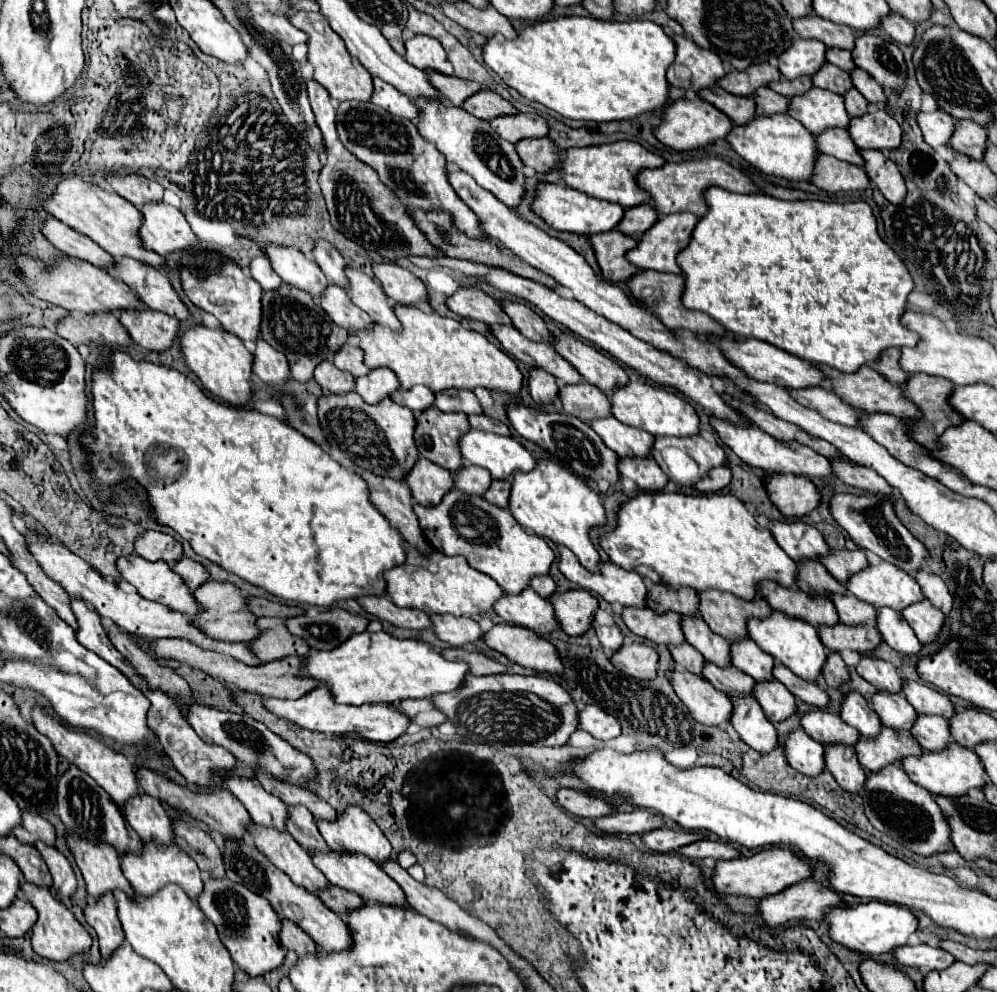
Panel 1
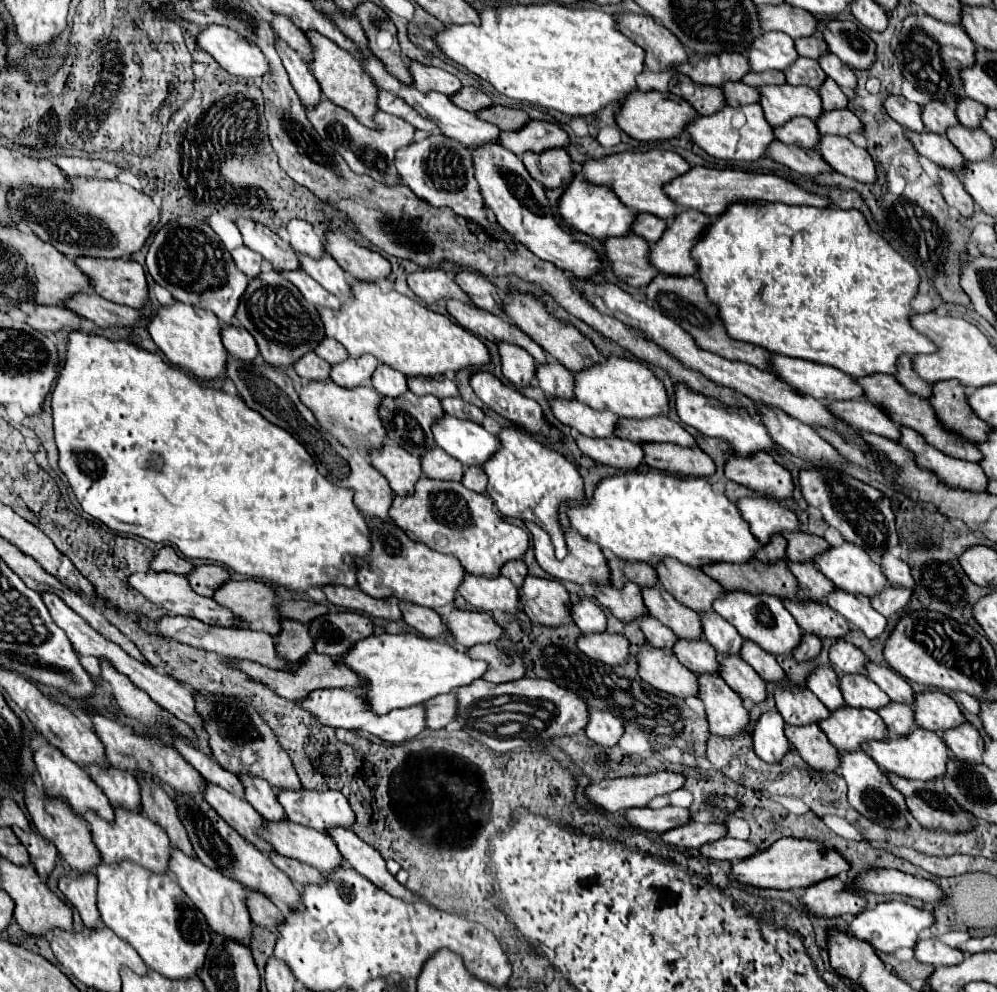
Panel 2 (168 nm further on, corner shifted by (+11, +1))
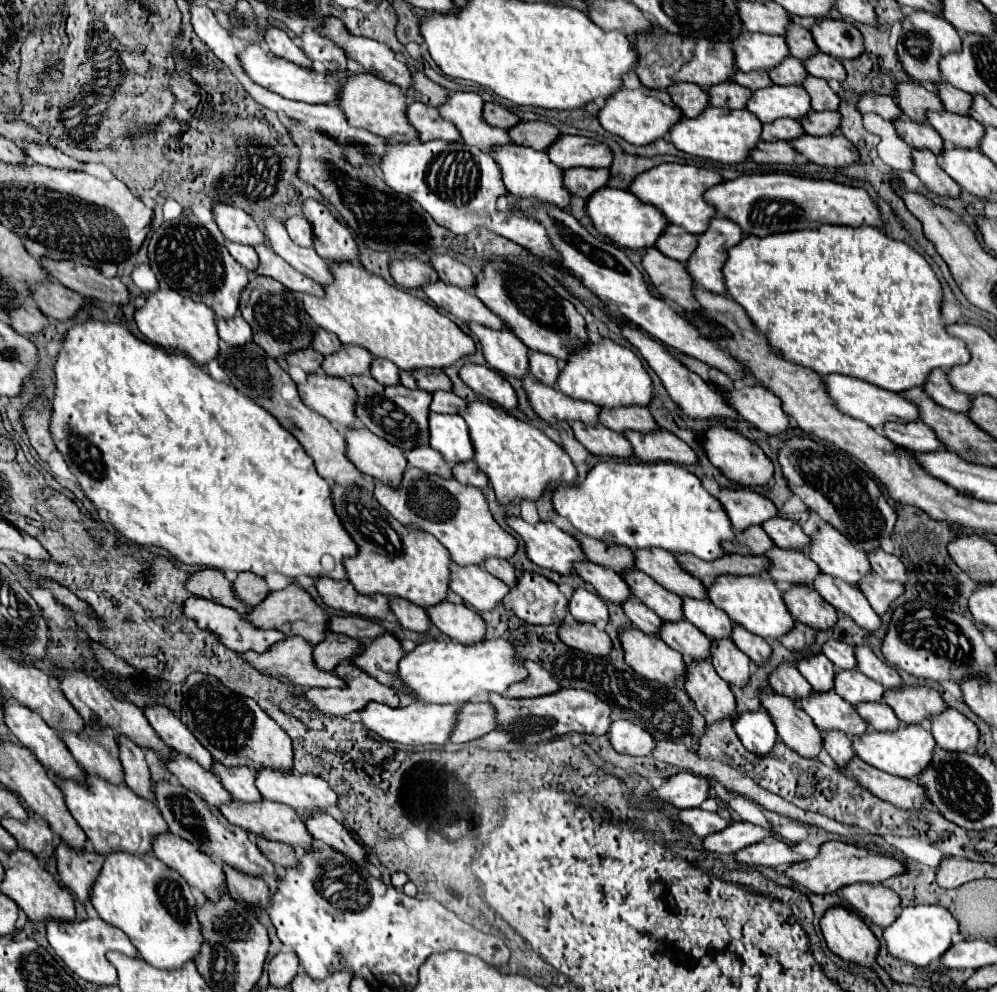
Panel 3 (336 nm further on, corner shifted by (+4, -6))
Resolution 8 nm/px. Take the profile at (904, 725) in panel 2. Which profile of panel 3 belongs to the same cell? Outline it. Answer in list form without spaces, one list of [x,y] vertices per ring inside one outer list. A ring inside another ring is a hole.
[[[862,702],[856,706],[858,714],[870,724],[870,728],[878,732],[894,732],[900,726],[900,720],[896,720],[896,714],[888,704],[872,704],[872,702]]]

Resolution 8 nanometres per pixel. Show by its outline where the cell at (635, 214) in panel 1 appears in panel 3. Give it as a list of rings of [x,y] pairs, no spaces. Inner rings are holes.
[[[668,224],[666,230],[658,236],[656,244],[654,244],[664,256],[674,258],[678,262],[688,260],[688,256],[692,254],[692,250],[696,248],[696,236],[686,232],[680,226],[672,226]]]

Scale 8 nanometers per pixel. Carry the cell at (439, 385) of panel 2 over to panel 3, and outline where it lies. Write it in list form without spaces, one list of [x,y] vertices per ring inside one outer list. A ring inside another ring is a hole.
[[[420,370],[420,372],[400,372],[400,384],[412,390],[424,390],[424,392],[452,392],[452,382],[442,370]]]

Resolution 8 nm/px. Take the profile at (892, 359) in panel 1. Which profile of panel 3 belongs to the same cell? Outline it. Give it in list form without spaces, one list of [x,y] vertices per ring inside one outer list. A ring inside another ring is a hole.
[[[936,368],[936,372],[932,372],[932,376],[928,376],[928,380],[924,382],[924,390],[942,408],[948,408],[954,412],[968,412],[968,408],[970,408],[970,396],[952,390],[952,386],[946,380],[946,370],[942,370],[942,368]]]

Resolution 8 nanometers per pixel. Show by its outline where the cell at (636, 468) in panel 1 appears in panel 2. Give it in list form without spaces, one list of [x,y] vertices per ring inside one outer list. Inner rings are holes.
[[[577,435],[575,443],[587,457],[603,465],[611,465],[623,471],[639,469],[643,465],[643,449],[633,441],[625,441],[619,437],[599,439],[599,437]]]

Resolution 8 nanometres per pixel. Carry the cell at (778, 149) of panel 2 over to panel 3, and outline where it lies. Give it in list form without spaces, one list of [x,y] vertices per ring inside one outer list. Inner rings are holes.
[[[778,140],[778,142],[760,142],[752,150],[752,160],[758,164],[784,164],[792,166],[796,164],[796,158],[800,154],[792,148],[792,144]]]

